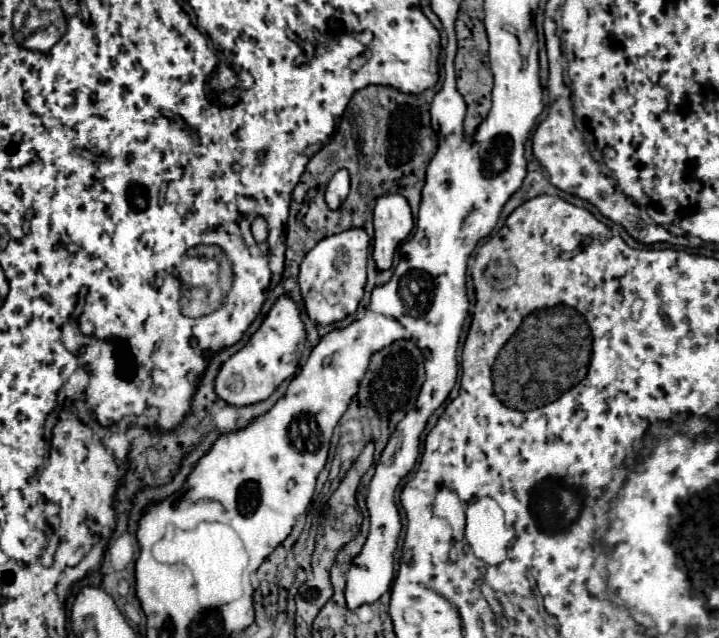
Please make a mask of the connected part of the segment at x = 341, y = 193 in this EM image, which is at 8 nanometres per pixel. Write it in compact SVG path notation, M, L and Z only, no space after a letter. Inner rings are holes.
M341 170L341 172L337 172L333 178L331 178L329 186L327 186L325 198L327 198L329 206L333 208L333 196L335 196L335 208L339 208L341 202L343 202L343 200L347 198L347 194L349 194L350 175L347 170ZM333 178L335 178L335 180L333 180ZM345 178L347 178L347 180L345 180ZM333 184L335 184L335 188L333 188Z

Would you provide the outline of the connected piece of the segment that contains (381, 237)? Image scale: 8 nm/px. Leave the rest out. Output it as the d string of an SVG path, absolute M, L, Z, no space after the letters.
M379 196L373 210L373 228L373 260L377 264L377 270L389 270L397 246L413 230L413 216L405 196Z

